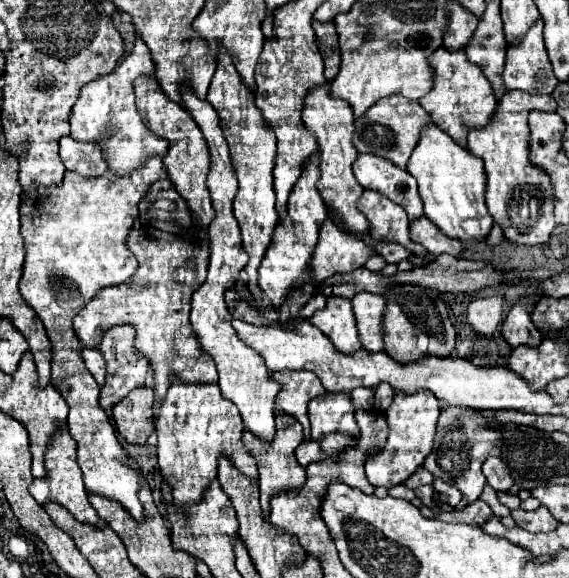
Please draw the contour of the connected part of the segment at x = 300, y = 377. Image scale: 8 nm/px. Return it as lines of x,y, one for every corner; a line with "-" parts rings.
286,372
274,374
274,380
280,382
280,392
276,396
276,406
294,416
304,426
304,440
310,440
310,422
308,422
308,402
316,396
326,394
314,372

